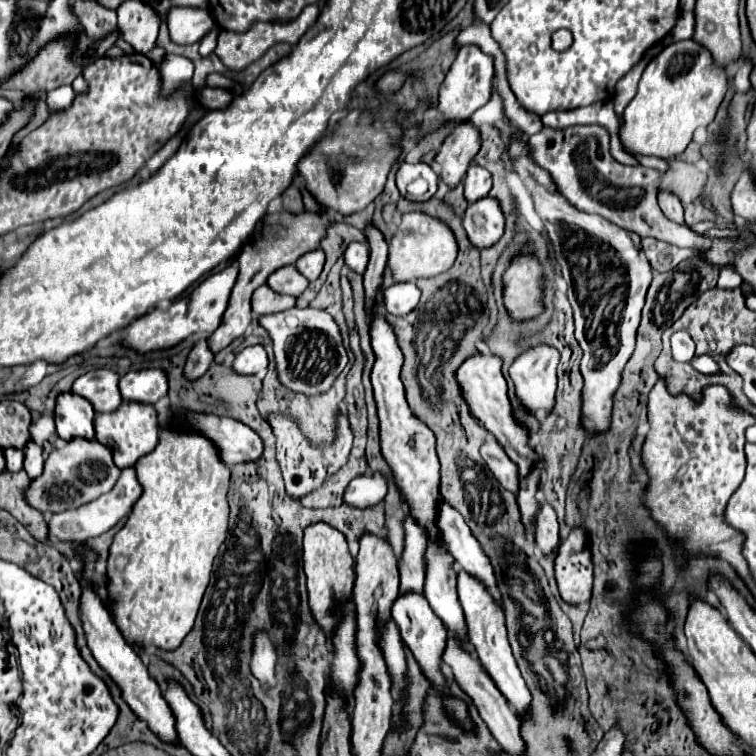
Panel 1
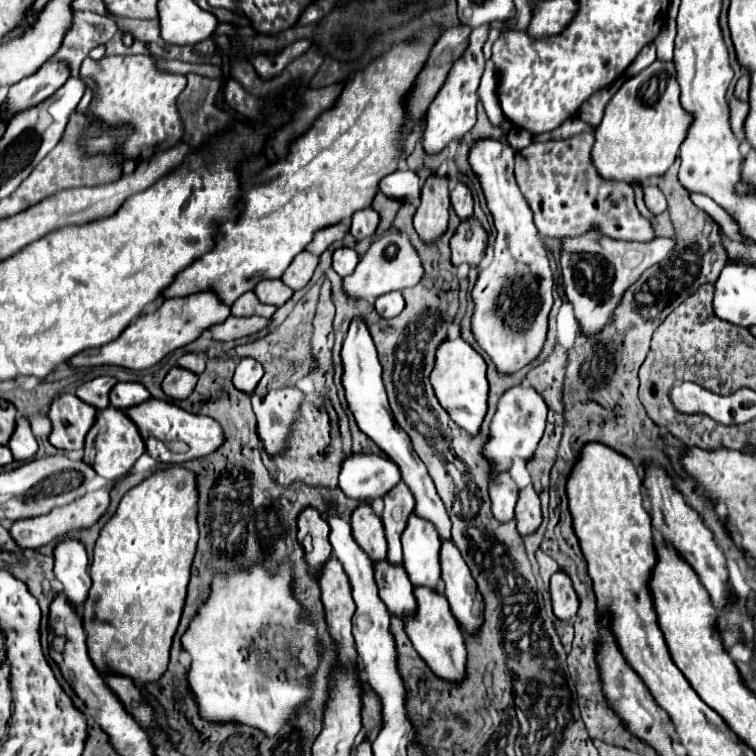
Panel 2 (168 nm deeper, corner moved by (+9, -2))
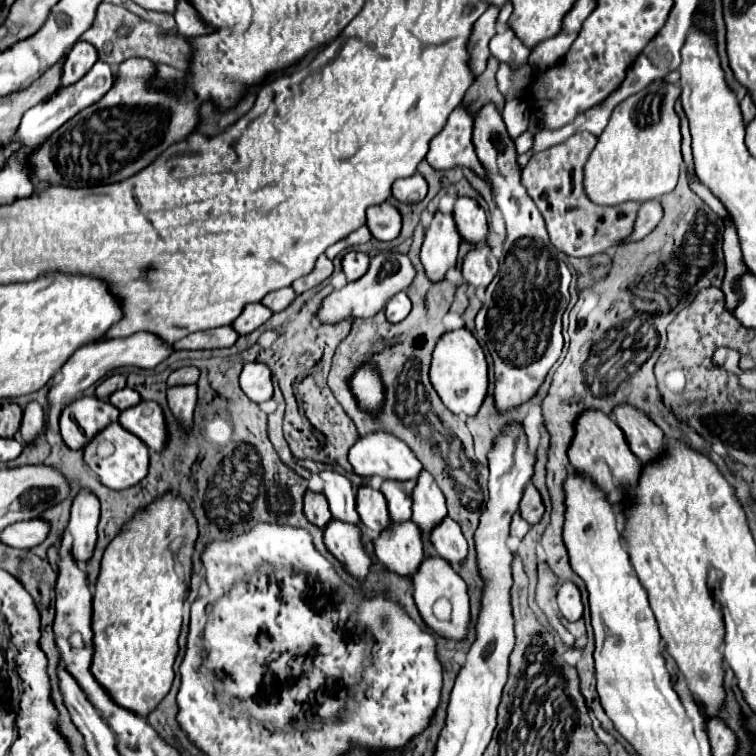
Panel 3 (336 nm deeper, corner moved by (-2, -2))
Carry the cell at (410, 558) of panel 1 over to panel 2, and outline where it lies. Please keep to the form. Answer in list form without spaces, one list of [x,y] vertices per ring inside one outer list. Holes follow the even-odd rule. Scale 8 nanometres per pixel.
[[[399,483],[389,493],[383,495],[383,503],[385,503],[385,509],[383,509],[381,521],[385,525],[385,537],[387,537],[387,559],[391,563],[401,563],[401,531],[405,529],[405,519],[409,519],[409,511],[413,511],[415,507],[415,499],[411,489],[405,483]]]

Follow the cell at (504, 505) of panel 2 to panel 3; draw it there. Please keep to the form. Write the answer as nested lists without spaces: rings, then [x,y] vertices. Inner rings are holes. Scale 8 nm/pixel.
[[[516,511],[516,515],[512,517],[512,523],[510,523],[510,535],[522,539],[522,537],[528,533],[528,529],[530,529],[530,525],[528,525],[528,523],[520,517],[520,513]]]

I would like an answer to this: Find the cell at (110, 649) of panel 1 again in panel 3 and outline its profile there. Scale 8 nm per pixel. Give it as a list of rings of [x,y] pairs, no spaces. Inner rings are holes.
[[[80,491],[74,497],[72,517],[70,517],[70,525],[68,525],[68,531],[74,539],[70,553],[72,553],[74,561],[78,561],[78,563],[88,563],[90,557],[94,555],[98,515],[100,515],[98,499],[88,491]]]

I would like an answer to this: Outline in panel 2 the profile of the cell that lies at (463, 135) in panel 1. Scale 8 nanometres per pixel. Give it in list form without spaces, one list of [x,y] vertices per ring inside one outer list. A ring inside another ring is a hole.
[[[431,175],[421,191],[421,205],[413,217],[413,227],[421,241],[431,245],[445,235],[449,225],[449,181]]]

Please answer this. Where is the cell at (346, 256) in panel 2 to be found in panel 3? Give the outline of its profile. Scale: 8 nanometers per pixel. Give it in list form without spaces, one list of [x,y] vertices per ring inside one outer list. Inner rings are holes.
[[[348,251],[342,259],[342,269],[346,273],[346,279],[348,281],[356,281],[360,279],[366,269],[368,269],[368,261],[370,257],[366,253],[360,253],[360,251]]]

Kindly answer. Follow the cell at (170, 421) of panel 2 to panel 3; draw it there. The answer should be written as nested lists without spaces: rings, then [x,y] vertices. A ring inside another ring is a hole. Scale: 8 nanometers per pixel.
[[[142,401],[120,413],[122,427],[140,437],[150,451],[162,451],[170,439],[166,417],[156,401]]]

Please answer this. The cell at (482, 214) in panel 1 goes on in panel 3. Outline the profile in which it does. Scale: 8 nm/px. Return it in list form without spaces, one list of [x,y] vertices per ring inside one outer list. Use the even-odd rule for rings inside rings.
[[[486,241],[482,245],[472,247],[472,251],[466,253],[464,263],[462,263],[462,275],[470,287],[488,285],[494,279],[496,269],[490,263],[490,259],[492,259],[490,253],[492,251],[490,251],[490,245]]]

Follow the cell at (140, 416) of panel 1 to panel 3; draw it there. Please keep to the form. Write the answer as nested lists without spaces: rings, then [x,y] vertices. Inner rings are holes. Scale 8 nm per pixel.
[[[110,423],[84,447],[86,465],[100,477],[100,481],[110,489],[128,489],[140,483],[148,475],[148,447],[142,439],[132,435],[120,423]]]

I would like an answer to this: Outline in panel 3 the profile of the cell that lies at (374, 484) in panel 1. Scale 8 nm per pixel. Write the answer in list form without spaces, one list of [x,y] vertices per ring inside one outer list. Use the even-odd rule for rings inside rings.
[[[378,431],[378,433],[370,433],[366,437],[360,437],[352,445],[352,449],[348,453],[348,461],[354,469],[354,473],[360,475],[360,477],[410,481],[410,479],[416,479],[416,475],[420,475],[420,471],[422,471],[422,463],[412,455],[408,445],[402,443],[400,439],[396,439],[394,435],[386,433],[386,431]]]

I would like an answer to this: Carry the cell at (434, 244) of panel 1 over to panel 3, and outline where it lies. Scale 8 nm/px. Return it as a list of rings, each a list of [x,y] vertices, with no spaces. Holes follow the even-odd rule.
[[[396,249],[392,251],[380,251],[370,259],[368,271],[356,279],[346,283],[340,291],[332,291],[328,297],[322,301],[322,309],[318,313],[318,319],[322,323],[338,323],[340,319],[346,317],[374,317],[380,309],[386,307],[386,303],[400,291],[406,291],[406,287],[412,283],[416,277],[416,269],[406,253],[398,253]]]

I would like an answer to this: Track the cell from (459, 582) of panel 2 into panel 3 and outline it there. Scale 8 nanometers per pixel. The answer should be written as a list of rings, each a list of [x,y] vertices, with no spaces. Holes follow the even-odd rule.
[[[446,517],[434,531],[432,531],[432,545],[436,549],[436,555],[446,559],[452,567],[460,567],[468,555],[468,543],[460,531],[460,525]]]

